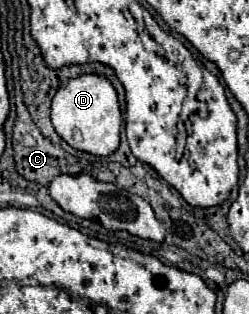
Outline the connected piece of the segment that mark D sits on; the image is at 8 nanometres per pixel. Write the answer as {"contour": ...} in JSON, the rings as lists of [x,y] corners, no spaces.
{"contour":[[[81,75],[79,79],[71,79],[61,89],[55,93],[53,103],[51,103],[51,121],[57,131],[57,135],[69,143],[77,151],[85,151],[97,157],[105,157],[117,151],[119,147],[119,131],[121,131],[121,111],[119,111],[119,101],[113,85],[101,77],[101,75]]]}

